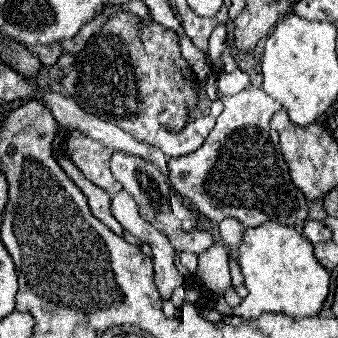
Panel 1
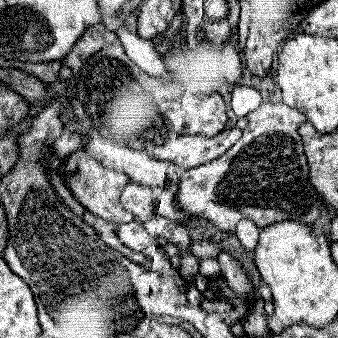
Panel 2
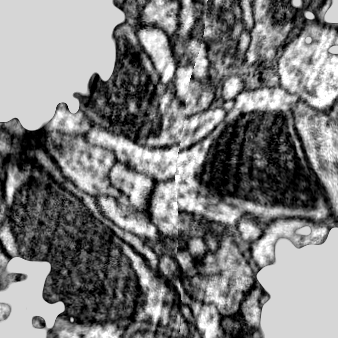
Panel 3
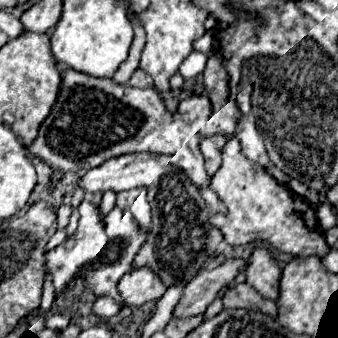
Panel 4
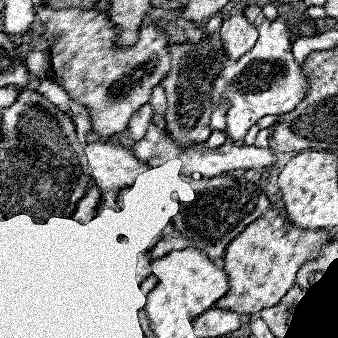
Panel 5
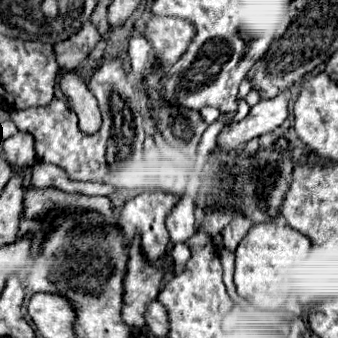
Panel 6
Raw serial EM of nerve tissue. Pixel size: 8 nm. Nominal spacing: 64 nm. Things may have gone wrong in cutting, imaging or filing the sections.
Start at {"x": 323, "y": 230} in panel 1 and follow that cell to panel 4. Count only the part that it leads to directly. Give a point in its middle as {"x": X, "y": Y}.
{"x": 12, "y": 26}

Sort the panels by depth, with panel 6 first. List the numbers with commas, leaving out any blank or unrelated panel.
6, 5, 4, 3, 2, 1

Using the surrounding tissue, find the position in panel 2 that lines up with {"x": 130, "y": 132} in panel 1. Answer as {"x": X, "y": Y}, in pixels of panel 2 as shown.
{"x": 141, "y": 152}

